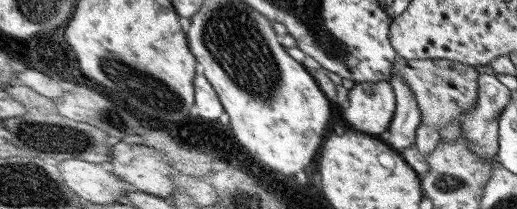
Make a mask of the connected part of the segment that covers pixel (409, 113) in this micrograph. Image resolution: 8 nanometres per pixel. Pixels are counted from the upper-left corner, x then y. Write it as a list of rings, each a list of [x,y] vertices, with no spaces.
[[[397,75],[390,76],[390,86],[396,99],[394,115],[388,125],[390,140],[385,143],[398,152],[404,147],[414,144],[414,130],[421,122],[418,106],[414,101],[411,90]]]

